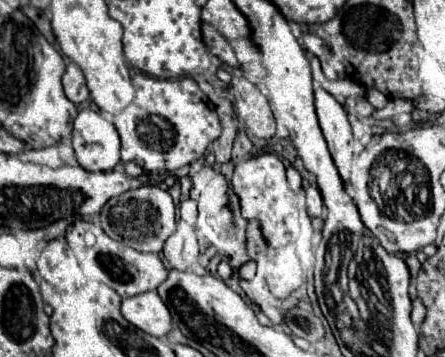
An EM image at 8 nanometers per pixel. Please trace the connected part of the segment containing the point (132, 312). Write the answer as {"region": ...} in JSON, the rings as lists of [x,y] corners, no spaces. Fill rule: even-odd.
{"region":[[[156,291],[143,292],[141,296],[123,298],[121,314],[133,326],[141,328],[143,332],[163,338],[171,330],[171,314]]]}

